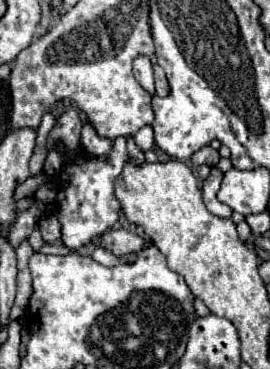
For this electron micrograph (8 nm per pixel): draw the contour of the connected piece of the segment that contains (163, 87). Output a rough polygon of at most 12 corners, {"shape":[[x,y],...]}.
{"shape":[[155,65],[155,87],[159,97],[169,93],[165,71]]}

